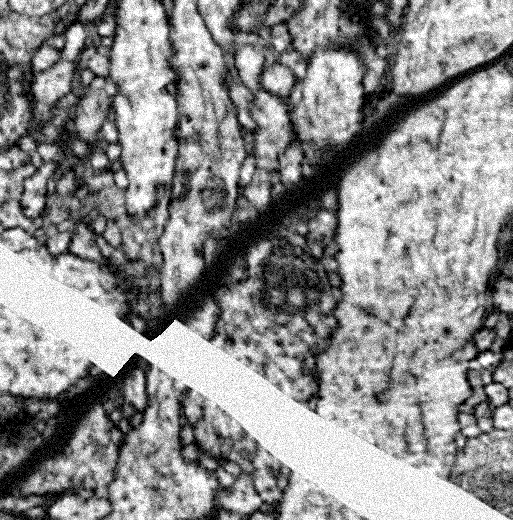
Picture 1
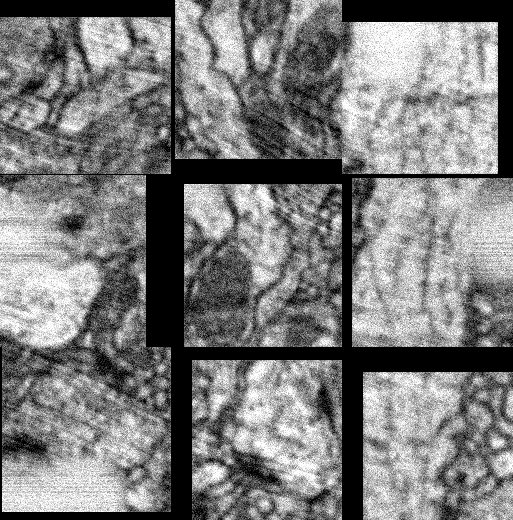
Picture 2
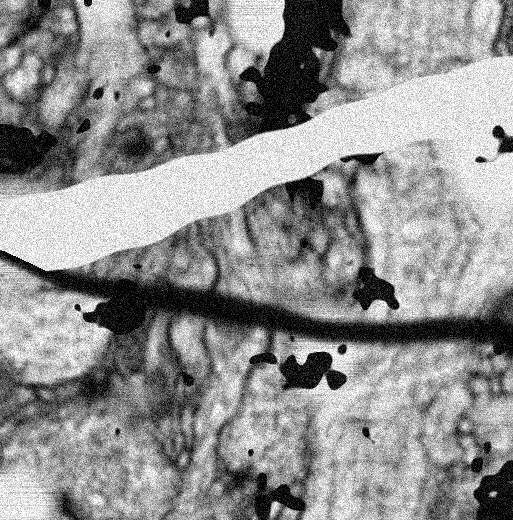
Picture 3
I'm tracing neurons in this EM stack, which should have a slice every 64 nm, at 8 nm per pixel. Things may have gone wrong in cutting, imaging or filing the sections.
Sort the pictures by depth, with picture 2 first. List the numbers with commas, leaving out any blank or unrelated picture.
2, 3, 1

